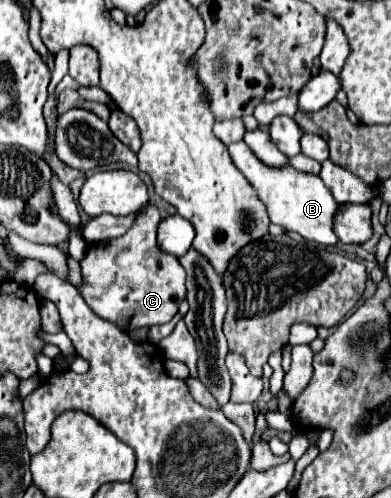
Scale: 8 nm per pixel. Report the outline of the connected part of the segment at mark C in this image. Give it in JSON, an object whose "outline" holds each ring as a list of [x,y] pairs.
{"outline":[[[148,203],[124,235],[90,245],[80,261],[82,283],[76,287],[78,293],[98,317],[114,323],[122,331],[136,331],[172,321],[178,313],[178,305],[186,297],[184,267],[174,255],[158,249],[156,229],[160,221],[158,207]]]}

